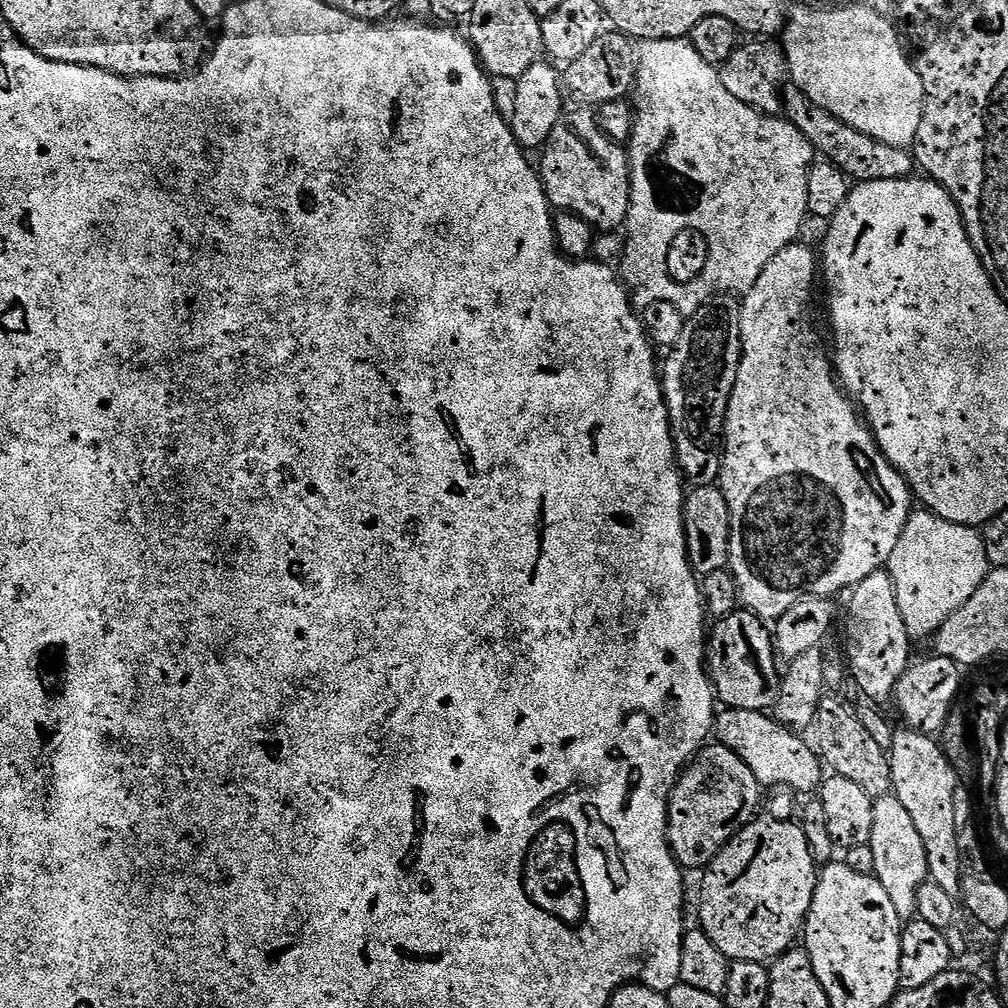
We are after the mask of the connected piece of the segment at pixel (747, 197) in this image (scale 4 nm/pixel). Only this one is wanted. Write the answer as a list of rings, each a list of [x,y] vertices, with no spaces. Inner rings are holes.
[[[683,38],[678,40],[650,40],[643,45],[644,53],[639,53],[638,63],[636,65],[636,81],[634,83],[634,97],[636,96],[636,102],[634,101],[634,115],[632,118],[632,132],[631,136],[626,143],[626,151],[628,153],[628,170],[630,174],[630,210],[628,211],[628,222],[626,225],[626,243],[624,245],[624,254],[622,257],[622,265],[624,264],[624,272],[622,268],[622,280],[629,289],[636,288],[636,292],[641,296],[644,302],[658,301],[668,302],[671,306],[676,307],[683,317],[687,318],[692,315],[693,312],[697,312],[700,305],[705,303],[713,294],[743,294],[748,292],[754,286],[754,282],[758,282],[758,274],[762,274],[762,270],[766,270],[766,262],[770,262],[770,258],[774,258],[774,254],[781,252],[786,246],[797,243],[801,239],[800,231],[804,228],[804,219],[809,219],[810,213],[808,210],[808,199],[806,198],[806,182],[808,181],[808,171],[811,170],[814,163],[814,149],[810,141],[802,134],[800,128],[795,128],[786,118],[777,118],[772,114],[765,114],[762,112],[755,112],[750,106],[746,106],[746,102],[738,102],[738,98],[734,98],[734,94],[730,94],[730,90],[726,90],[726,86],[722,86],[720,81],[720,73],[713,65],[706,62],[706,58],[702,58],[702,54],[698,54],[698,50],[694,50],[691,39]],[[682,234],[698,234],[704,242],[704,248],[706,248],[706,260],[704,260],[704,266],[700,268],[700,272],[696,276],[692,276],[692,284],[688,284],[688,288],[676,288],[674,284],[670,284],[670,280],[666,280],[664,276],[664,270],[668,268],[668,256],[670,256],[670,250],[672,250],[672,244],[678,240],[678,236]]]

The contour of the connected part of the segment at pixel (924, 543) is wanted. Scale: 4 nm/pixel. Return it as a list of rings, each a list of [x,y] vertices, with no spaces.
[[[927,510],[913,511],[902,530],[902,538],[898,538],[898,546],[894,546],[894,554],[890,554],[886,565],[889,578],[894,582],[894,594],[898,602],[898,614],[902,614],[902,622],[906,626],[913,641],[920,642],[935,637],[937,630],[969,600],[982,586],[982,582],[990,571],[986,558],[984,537],[975,527],[967,524],[955,524],[938,518]]]

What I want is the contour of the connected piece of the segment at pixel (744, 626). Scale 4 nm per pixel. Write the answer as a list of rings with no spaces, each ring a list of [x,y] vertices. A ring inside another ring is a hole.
[[[737,610],[728,616],[719,617],[713,624],[716,625],[713,628],[711,625],[710,635],[706,640],[706,671],[717,701],[728,708],[741,708],[751,712],[771,709],[775,705],[778,691],[778,655],[773,644],[773,633],[766,627],[765,621],[747,610]]]

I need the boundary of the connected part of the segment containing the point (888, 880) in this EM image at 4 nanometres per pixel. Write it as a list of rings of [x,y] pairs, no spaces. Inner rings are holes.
[[[891,794],[874,801],[874,826],[870,830],[868,847],[874,854],[876,880],[882,882],[882,890],[886,890],[890,902],[894,902],[896,915],[901,921],[911,921],[916,916],[918,890],[929,879],[926,846],[922,846],[918,829],[914,827],[906,806],[898,802],[896,795]]]

